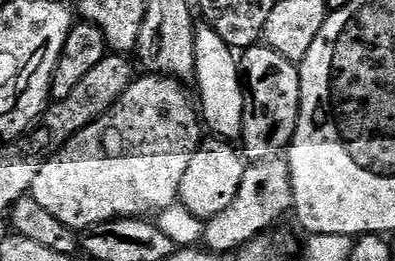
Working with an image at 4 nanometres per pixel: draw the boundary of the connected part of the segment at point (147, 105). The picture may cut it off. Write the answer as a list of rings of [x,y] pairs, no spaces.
[[[145,73],[134,78],[123,97],[103,117],[68,139],[39,169],[31,192],[35,201],[74,229],[94,227],[112,219],[136,219],[160,213],[178,202],[179,185],[197,146],[203,142],[203,123],[194,100],[182,84],[167,75]]]

